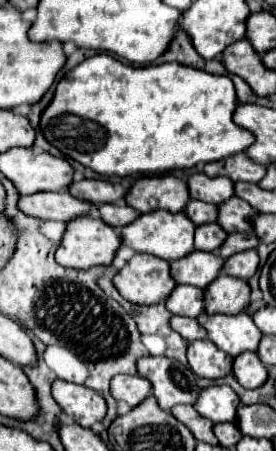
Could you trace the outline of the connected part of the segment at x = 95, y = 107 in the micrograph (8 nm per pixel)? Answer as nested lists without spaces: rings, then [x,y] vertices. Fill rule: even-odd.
[[[100,53],[100,55],[94,55],[94,57],[88,57],[84,59],[82,63],[78,63],[76,67],[72,67],[56,85],[56,91],[54,91],[54,97],[52,101],[48,103],[48,107],[42,111],[40,115],[40,129],[46,137],[46,141],[50,145],[54,145],[64,157],[70,157],[78,163],[82,163],[84,167],[90,167],[92,171],[100,173],[100,175],[120,175],[120,177],[126,177],[126,175],[154,175],[154,173],[164,173],[164,171],[170,171],[170,169],[182,169],[182,167],[194,167],[196,163],[210,163],[210,161],[218,161],[218,159],[226,159],[230,155],[236,155],[236,153],[242,153],[248,145],[252,145],[254,141],[254,135],[244,129],[244,127],[238,127],[234,121],[232,121],[232,113],[236,109],[236,91],[234,91],[234,85],[232,81],[226,77],[226,75],[210,75],[206,71],[196,71],[192,67],[184,67],[180,63],[162,63],[162,65],[146,65],[146,67],[134,67],[134,65],[126,65],[118,59],[114,59],[112,55],[106,55],[106,53]]]

